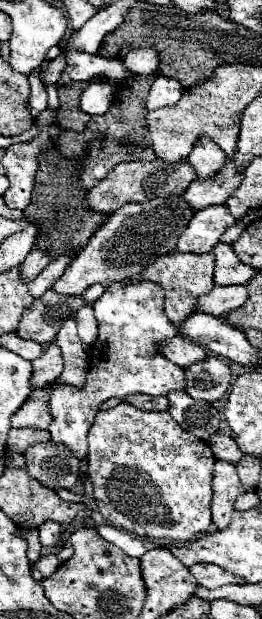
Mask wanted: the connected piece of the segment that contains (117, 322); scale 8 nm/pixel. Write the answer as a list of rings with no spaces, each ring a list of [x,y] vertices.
[[[140,281],[138,285],[112,283],[104,295],[92,305],[98,319],[98,339],[90,347],[90,367],[86,385],[82,389],[66,383],[50,383],[50,413],[52,425],[48,427],[52,441],[66,443],[78,459],[86,457],[86,435],[94,423],[100,405],[110,397],[124,399],[130,393],[168,395],[172,389],[184,389],[184,369],[160,357],[158,341],[174,337],[174,325],[164,313],[164,291],[160,285]]]

